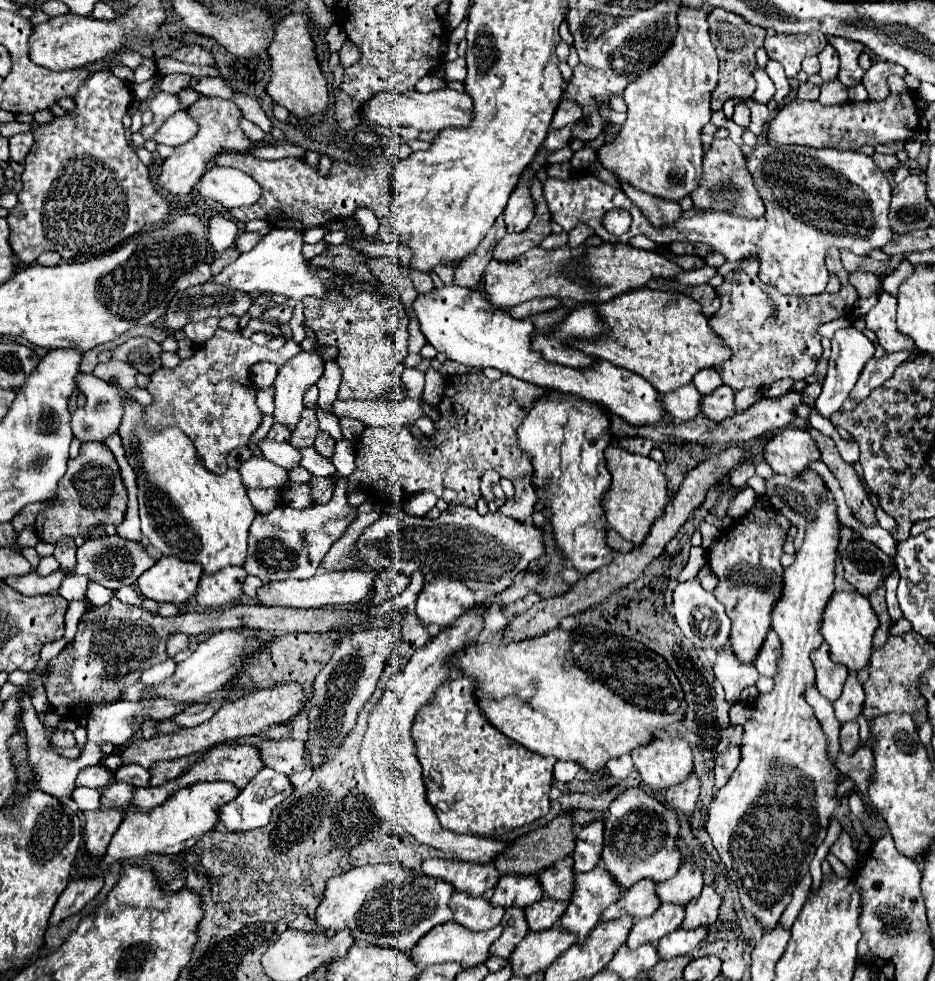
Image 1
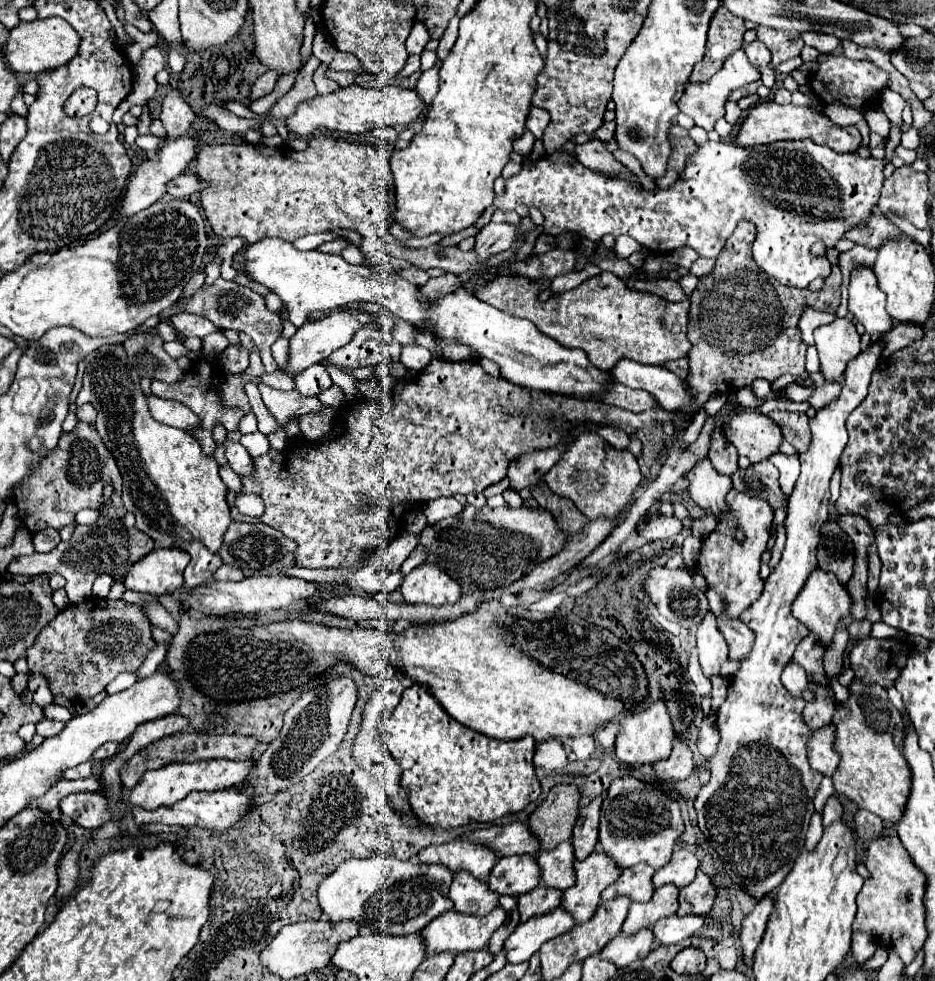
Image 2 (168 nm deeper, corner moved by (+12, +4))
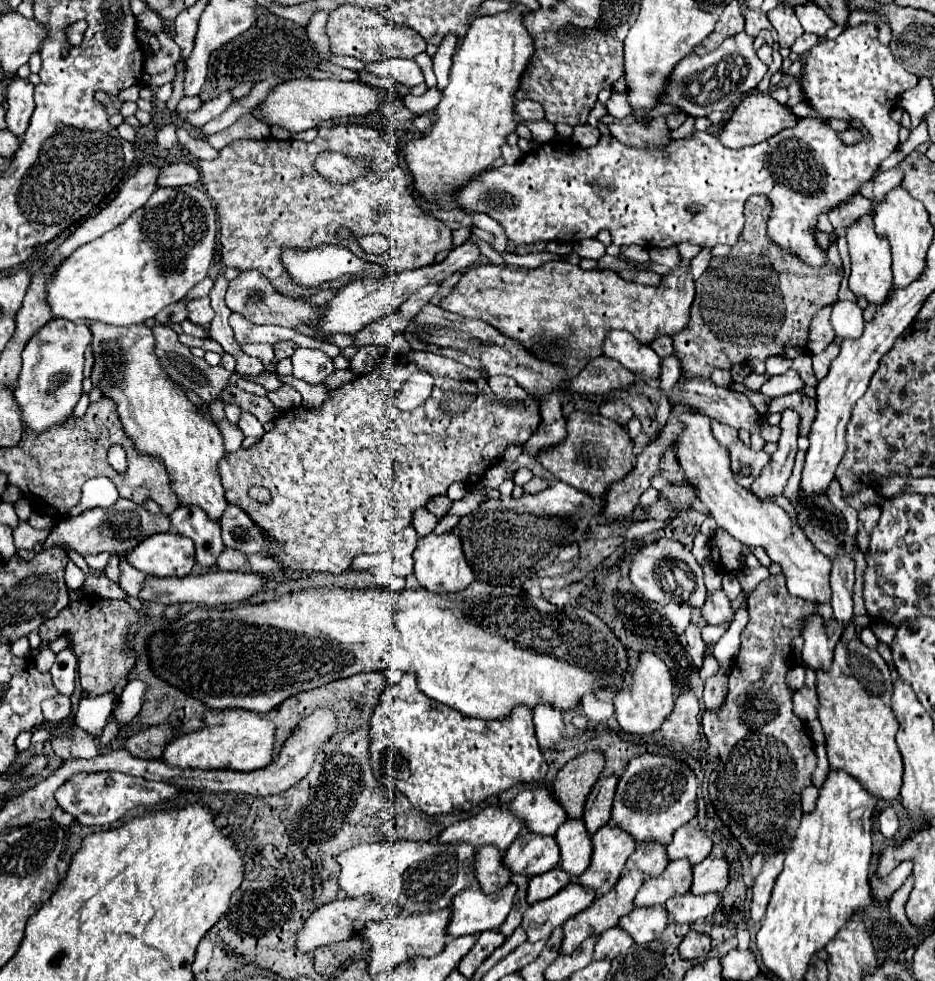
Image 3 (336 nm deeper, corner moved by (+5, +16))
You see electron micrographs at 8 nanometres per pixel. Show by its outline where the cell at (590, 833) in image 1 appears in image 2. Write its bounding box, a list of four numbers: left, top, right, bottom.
[573,798,601,860]

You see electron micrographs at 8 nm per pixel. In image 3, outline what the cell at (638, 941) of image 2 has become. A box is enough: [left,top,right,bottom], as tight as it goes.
[620,906,668,942]

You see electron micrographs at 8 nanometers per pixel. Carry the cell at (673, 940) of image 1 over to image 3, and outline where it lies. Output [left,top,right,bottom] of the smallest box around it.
[664,892,720,924]

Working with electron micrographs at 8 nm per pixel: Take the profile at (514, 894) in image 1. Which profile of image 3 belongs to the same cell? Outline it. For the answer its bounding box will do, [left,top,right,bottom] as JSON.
[504,830,560,878]

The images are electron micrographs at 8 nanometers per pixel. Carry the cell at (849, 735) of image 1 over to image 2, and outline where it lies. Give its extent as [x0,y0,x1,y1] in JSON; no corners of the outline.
[803,684,835,728]

